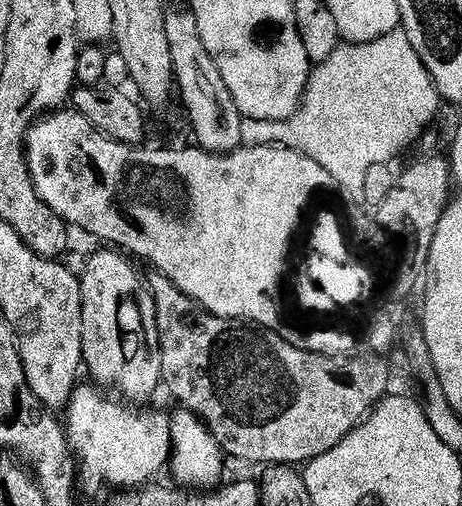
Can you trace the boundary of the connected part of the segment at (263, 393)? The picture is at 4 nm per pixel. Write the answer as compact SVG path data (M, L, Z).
M153 273L147 276L146 282L156 302L156 324L160 334L160 352L162 353L162 373L160 378L163 386L177 399L179 406L185 411L192 411L208 426L208 432L216 437L220 450L225 456L245 459L248 463L264 463L263 465L303 465L314 457L322 457L330 449L334 449L348 436L354 428L359 427L368 418L373 407L389 394L388 378L390 371L384 368L386 362L376 361L372 357L348 357L337 362L330 356L318 352L306 352L288 344L282 337L265 327L255 326L247 321L239 323L236 317L225 317L223 314L212 314L204 310L199 303L183 295L178 288L164 275Z

